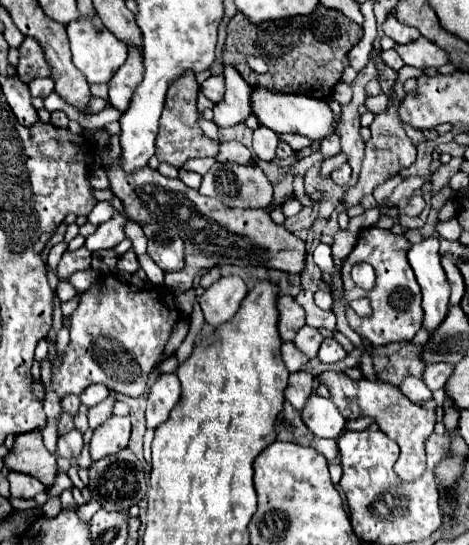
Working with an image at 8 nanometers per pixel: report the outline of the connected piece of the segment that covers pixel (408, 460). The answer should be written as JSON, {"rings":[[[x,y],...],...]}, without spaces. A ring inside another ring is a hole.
{"rings":[[[324,372],[320,374],[320,380],[330,388],[330,398],[346,420],[370,416],[378,422],[380,430],[400,446],[400,456],[394,466],[396,474],[404,482],[418,479],[426,470],[426,438],[430,438],[430,434],[434,432],[436,402],[428,400],[428,402],[414,404],[406,396],[402,396],[400,390],[390,382],[384,382],[384,380],[370,382],[366,378],[350,380],[342,372]]]}

